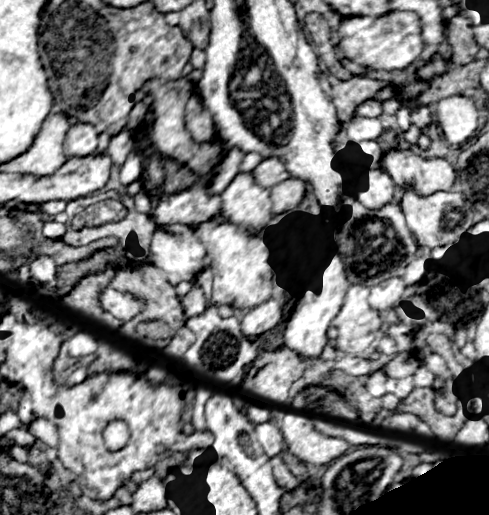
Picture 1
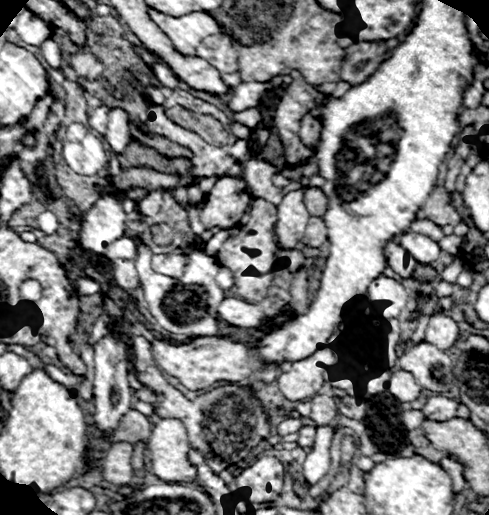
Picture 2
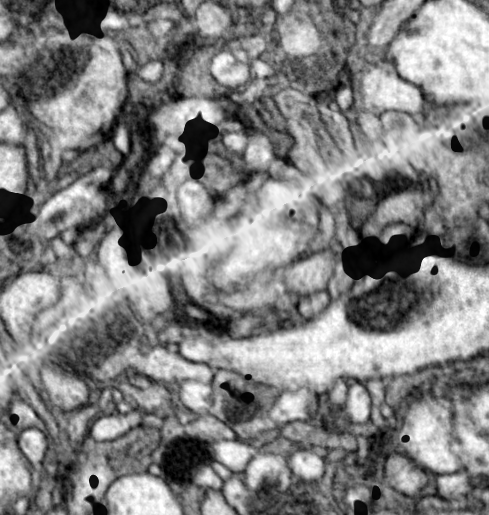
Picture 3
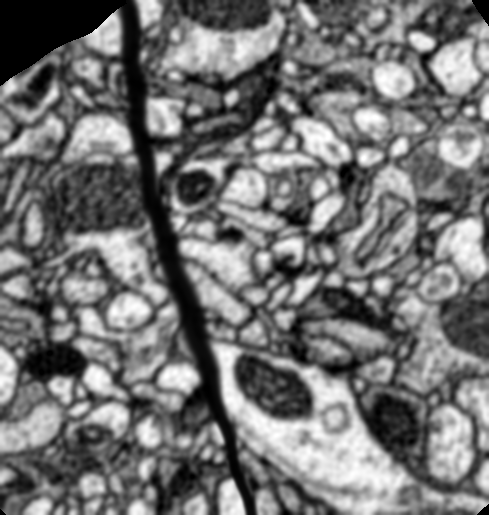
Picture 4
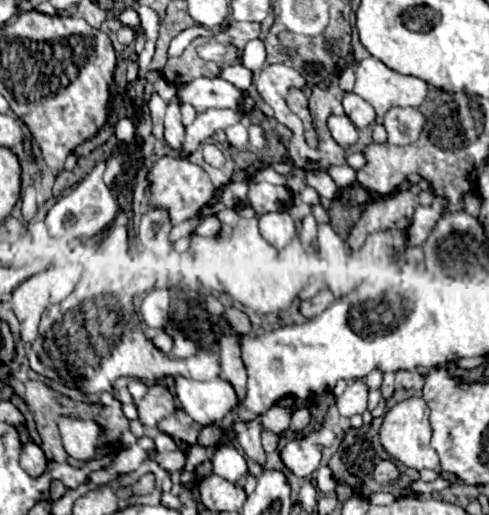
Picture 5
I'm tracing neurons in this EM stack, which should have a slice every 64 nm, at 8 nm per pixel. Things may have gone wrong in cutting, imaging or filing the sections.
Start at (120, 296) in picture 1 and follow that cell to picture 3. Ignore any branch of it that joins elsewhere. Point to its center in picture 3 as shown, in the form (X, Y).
(238, 141)

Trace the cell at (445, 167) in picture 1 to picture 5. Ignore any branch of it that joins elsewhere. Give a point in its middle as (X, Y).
(304, 460)

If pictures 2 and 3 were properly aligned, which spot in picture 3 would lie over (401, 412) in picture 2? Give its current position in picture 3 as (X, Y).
(208, 465)

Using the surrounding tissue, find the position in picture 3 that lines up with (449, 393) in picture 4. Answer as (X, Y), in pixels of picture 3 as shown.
(488, 191)

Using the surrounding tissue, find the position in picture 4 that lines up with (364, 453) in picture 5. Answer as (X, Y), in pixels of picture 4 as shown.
(192, 479)

